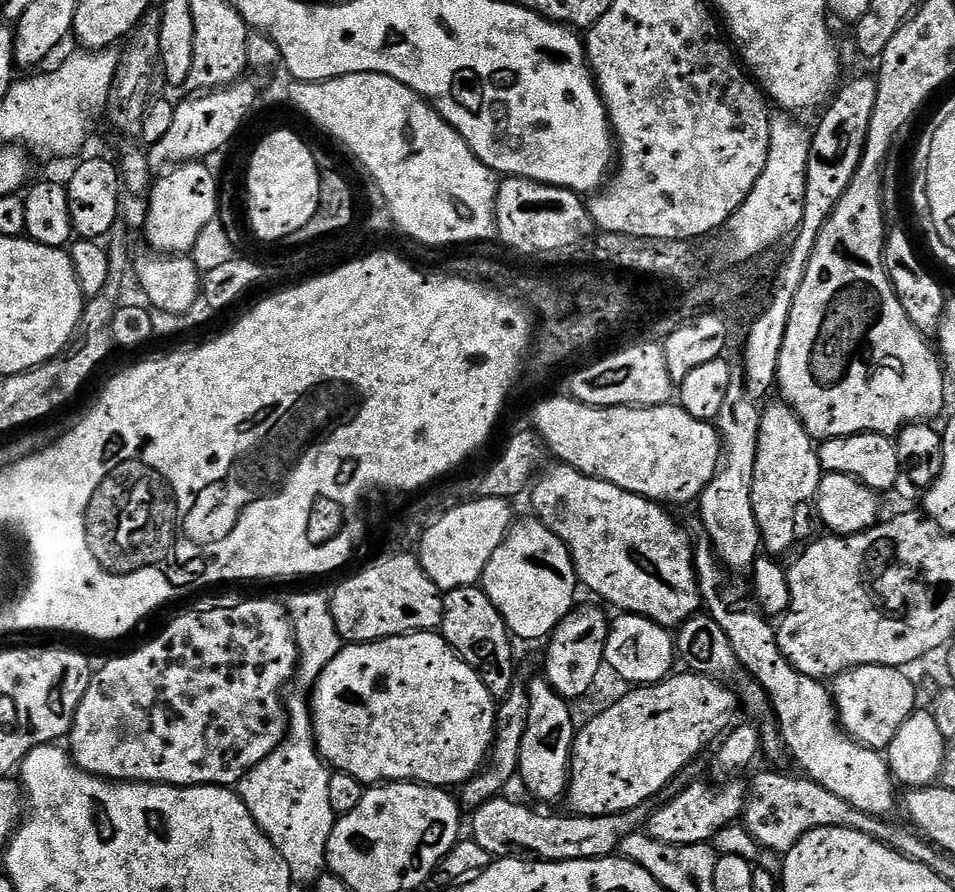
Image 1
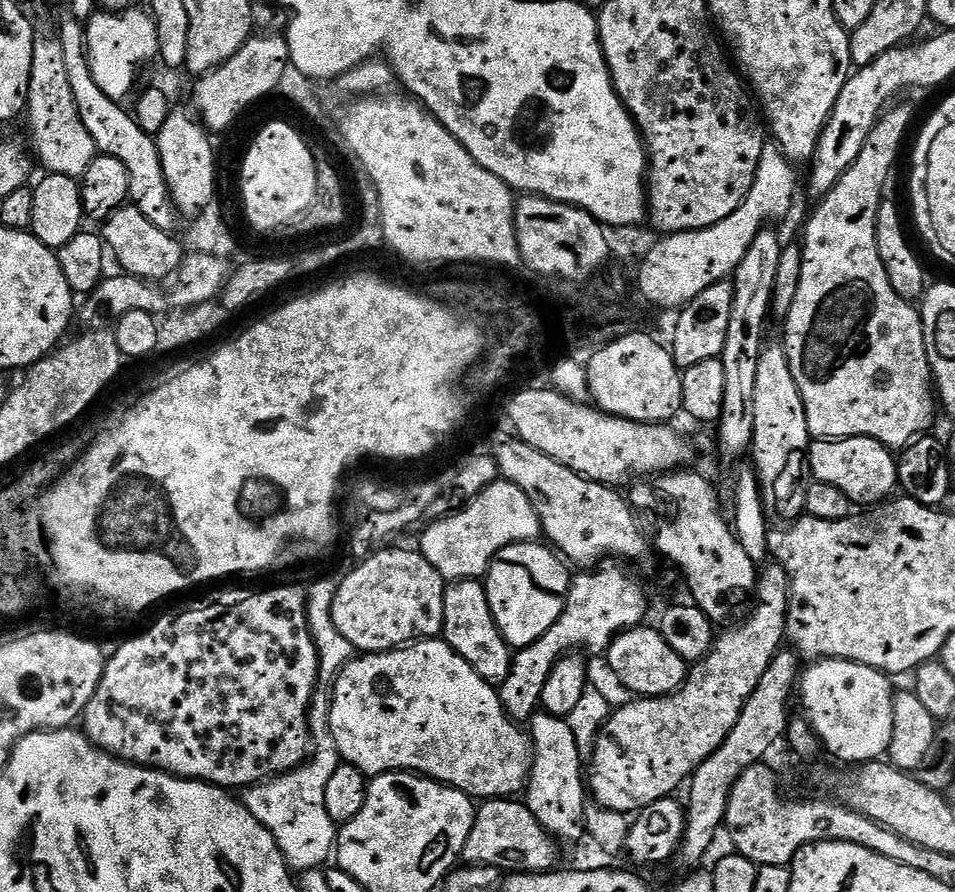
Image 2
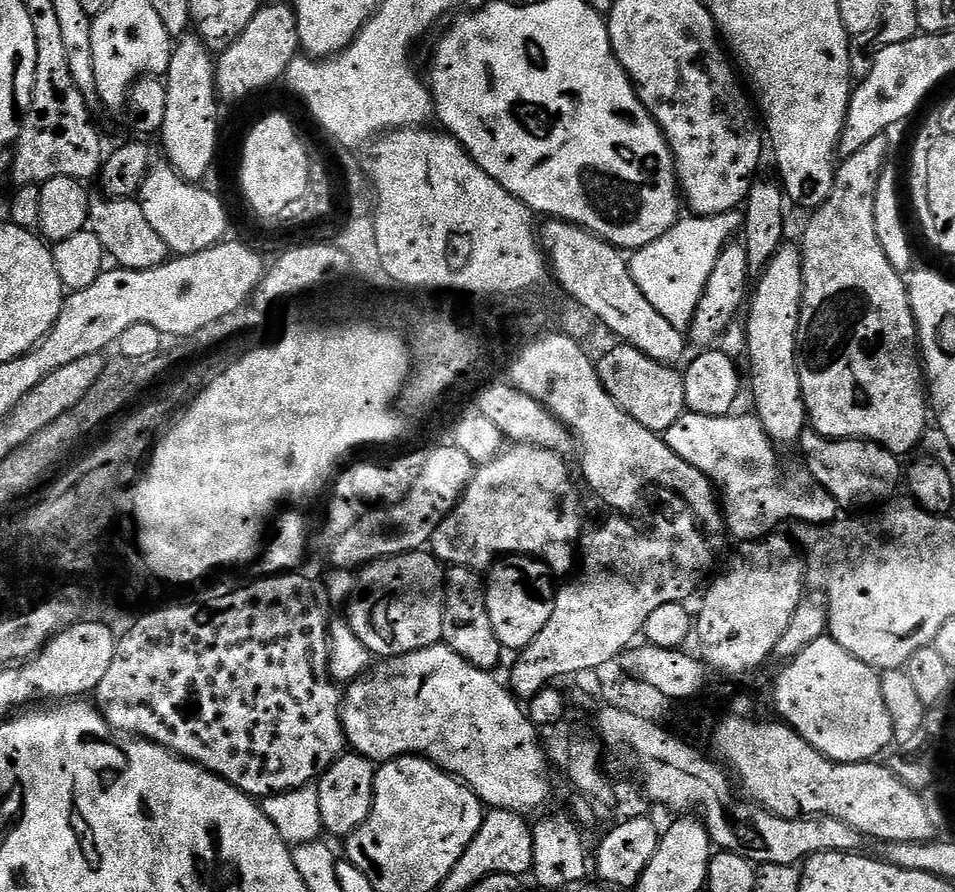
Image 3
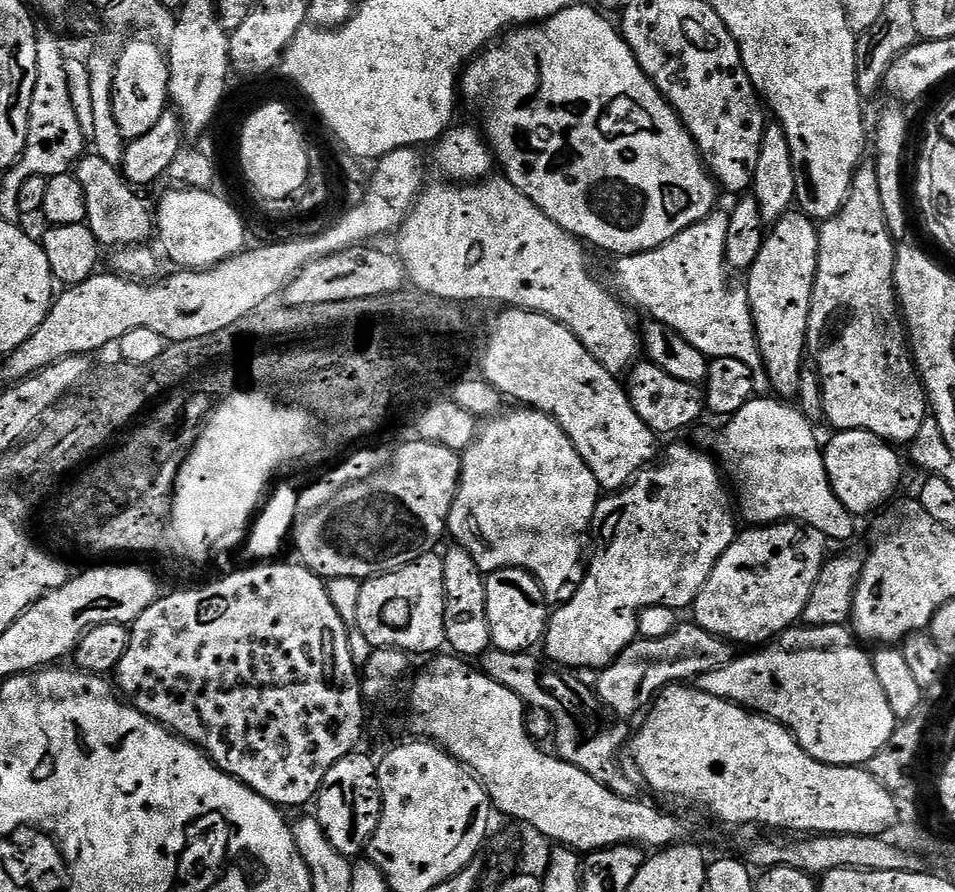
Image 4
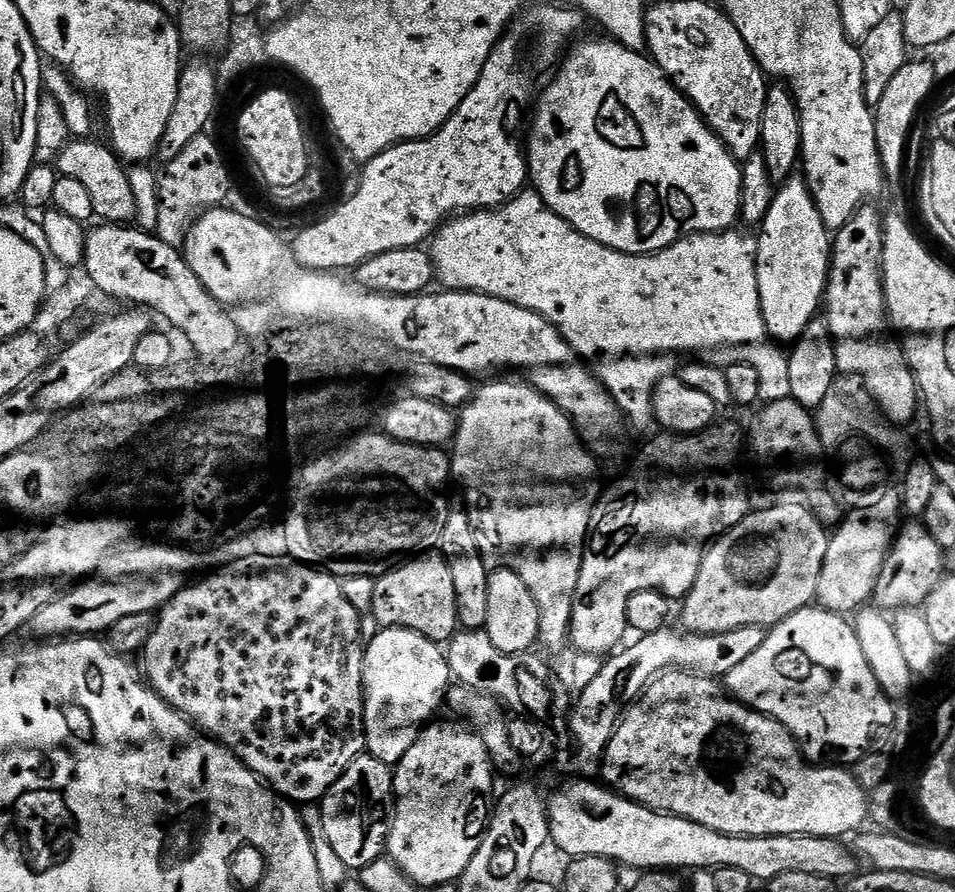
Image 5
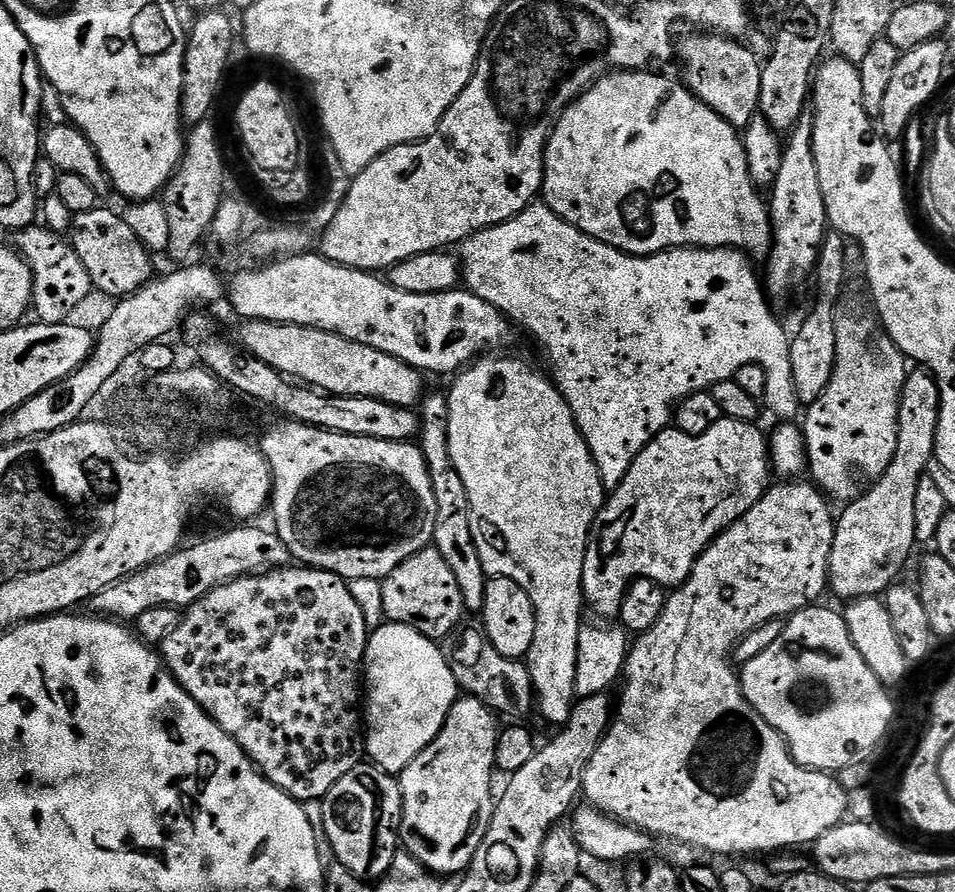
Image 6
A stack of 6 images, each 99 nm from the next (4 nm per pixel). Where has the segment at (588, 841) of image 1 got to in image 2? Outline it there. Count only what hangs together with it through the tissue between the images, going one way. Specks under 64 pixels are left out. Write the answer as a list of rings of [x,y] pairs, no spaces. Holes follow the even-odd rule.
[[[488,798],[476,809],[462,860],[468,866],[498,868],[508,874],[550,872],[559,865],[556,863],[560,860],[560,852],[556,847],[556,837],[530,814],[527,804],[516,798]]]

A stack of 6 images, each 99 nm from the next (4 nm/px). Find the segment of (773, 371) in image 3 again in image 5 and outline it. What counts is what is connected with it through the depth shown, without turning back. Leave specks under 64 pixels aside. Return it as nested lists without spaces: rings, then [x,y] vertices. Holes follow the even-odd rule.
[[[793,178],[779,185],[758,232],[756,277],[762,318],[773,341],[792,346],[822,308],[830,267],[830,229],[822,222],[807,184]]]

